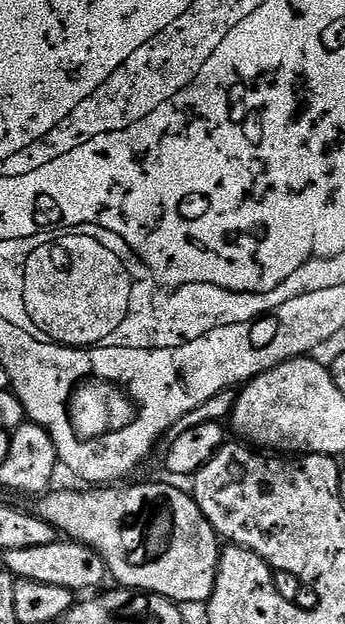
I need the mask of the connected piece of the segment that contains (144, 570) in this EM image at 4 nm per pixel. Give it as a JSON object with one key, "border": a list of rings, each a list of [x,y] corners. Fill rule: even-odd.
{"border":[[[139,482],[136,486],[111,484],[106,488],[83,488],[87,490],[52,489],[38,499],[37,513],[60,535],[70,541],[88,546],[103,557],[107,573],[116,578],[120,587],[129,590],[144,590],[146,594],[160,594],[170,602],[199,602],[206,604],[219,571],[221,539],[215,529],[205,520],[194,497],[179,486],[167,482]]]}

